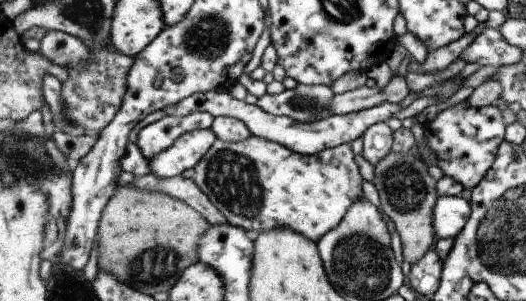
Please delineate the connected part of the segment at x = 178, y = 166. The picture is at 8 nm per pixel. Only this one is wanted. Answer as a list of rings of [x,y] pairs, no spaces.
[[[201,129],[187,133],[169,150],[150,159],[152,173],[162,179],[172,179],[181,176],[186,170],[190,170],[191,168],[196,169],[218,140],[219,137],[213,129]]]

